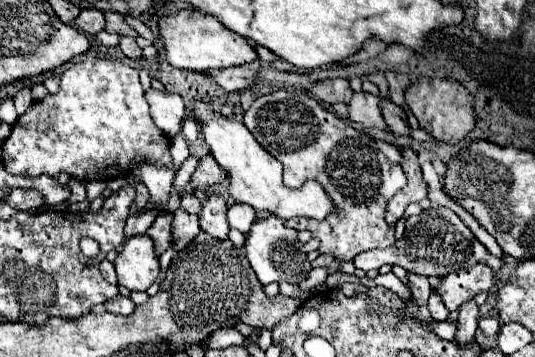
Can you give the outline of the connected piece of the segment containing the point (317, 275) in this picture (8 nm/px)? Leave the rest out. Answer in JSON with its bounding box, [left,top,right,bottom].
[300,267,328,290]

